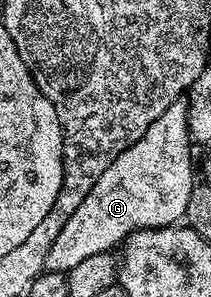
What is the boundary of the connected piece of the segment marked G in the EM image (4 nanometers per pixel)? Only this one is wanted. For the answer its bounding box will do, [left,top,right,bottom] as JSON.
[46,99,195,273]

